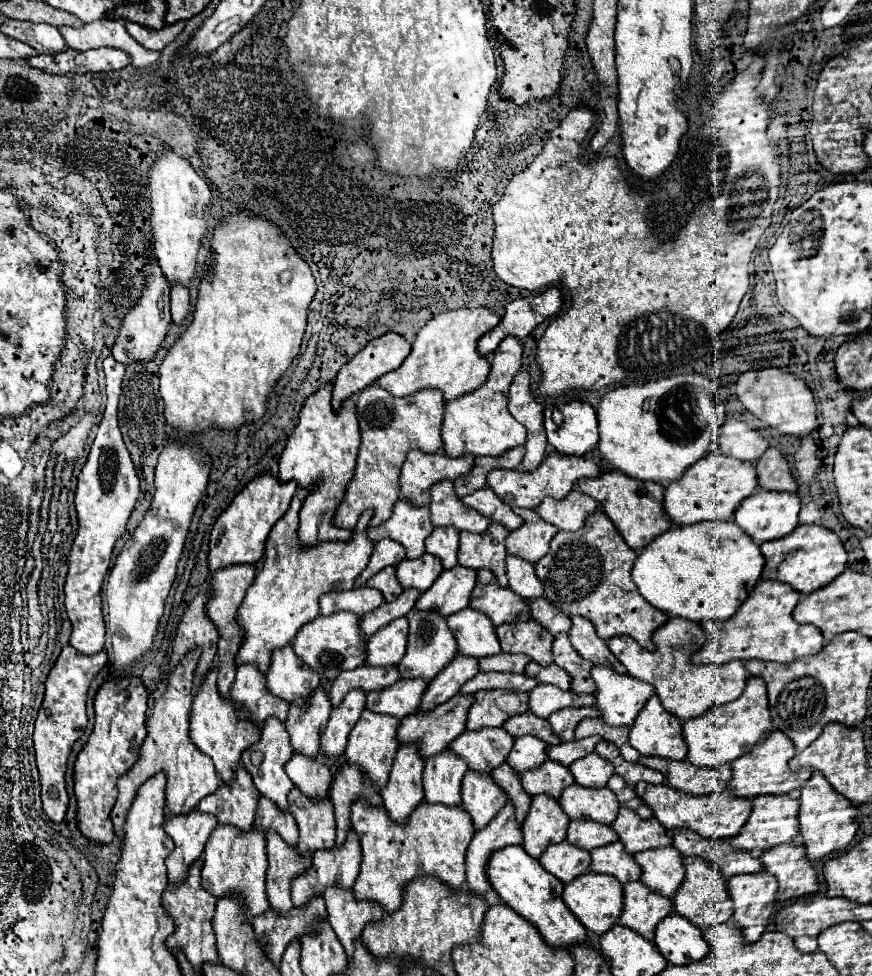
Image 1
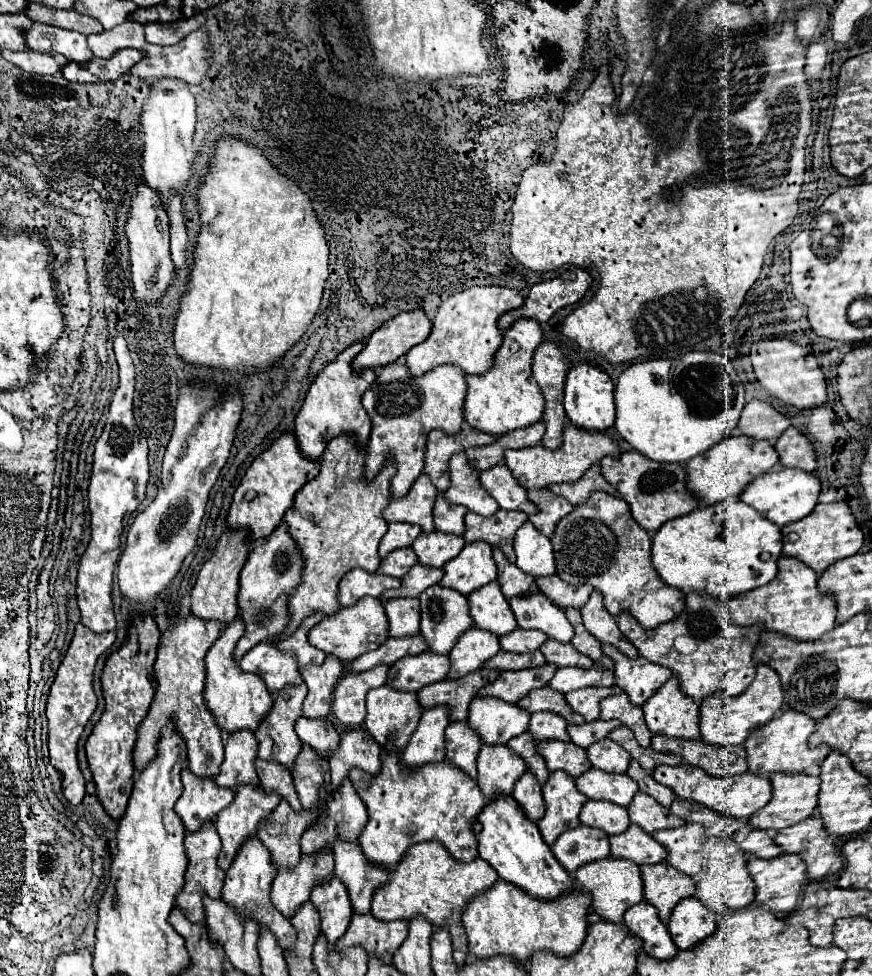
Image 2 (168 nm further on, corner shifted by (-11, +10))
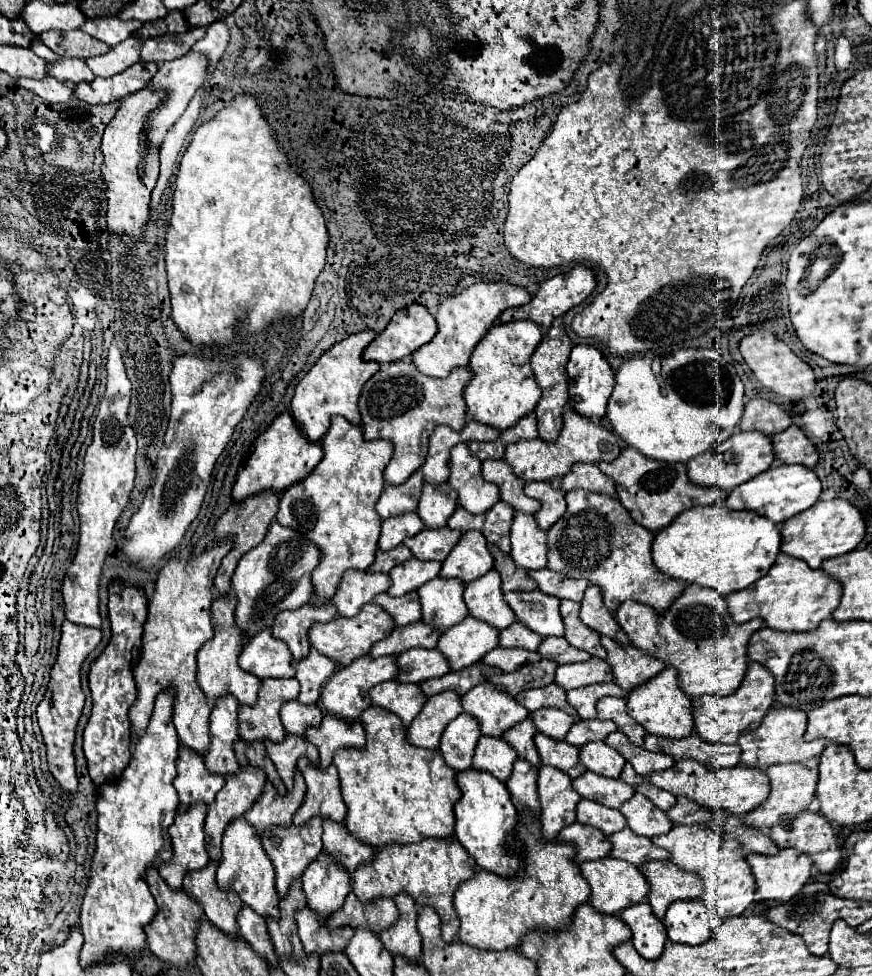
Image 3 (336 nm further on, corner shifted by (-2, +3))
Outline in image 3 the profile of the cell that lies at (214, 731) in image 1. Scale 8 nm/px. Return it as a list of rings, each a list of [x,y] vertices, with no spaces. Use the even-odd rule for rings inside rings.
[[[229,593],[225,597],[215,599],[213,605],[211,605],[211,613],[213,613],[215,637],[211,641],[207,641],[197,653],[197,683],[199,683],[201,691],[205,693],[205,697],[211,699],[211,701],[217,701],[219,697],[225,697],[225,695],[233,695],[241,705],[253,707],[257,703],[257,693],[259,693],[259,687],[261,687],[261,679],[253,677],[251,673],[245,673],[237,665],[237,657],[241,653],[243,639],[241,639],[241,633],[235,625],[235,617],[233,617],[235,595]]]

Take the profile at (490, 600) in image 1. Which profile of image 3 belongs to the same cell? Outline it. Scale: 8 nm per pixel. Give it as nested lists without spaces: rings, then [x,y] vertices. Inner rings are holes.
[[[489,545],[489,551],[495,559],[495,569],[501,575],[501,591],[535,591],[537,583],[527,575],[525,569],[519,569],[509,555],[503,555],[497,545]]]

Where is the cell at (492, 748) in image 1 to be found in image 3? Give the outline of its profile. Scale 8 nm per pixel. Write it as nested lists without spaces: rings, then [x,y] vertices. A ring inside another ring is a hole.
[[[489,683],[473,687],[467,695],[461,697],[461,705],[465,713],[477,719],[481,735],[487,737],[501,737],[507,729],[521,723],[529,715],[529,711],[513,697]]]

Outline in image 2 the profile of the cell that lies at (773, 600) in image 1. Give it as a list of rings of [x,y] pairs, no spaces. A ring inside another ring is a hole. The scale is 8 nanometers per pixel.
[[[780,556],[778,560],[778,576],[768,582],[766,586],[758,590],[750,590],[746,594],[738,594],[728,602],[730,618],[738,626],[752,626],[754,622],[762,622],[768,630],[776,630],[784,636],[798,638],[798,640],[818,640],[822,634],[830,632],[836,626],[836,602],[828,592],[818,590],[818,574],[808,568],[804,562],[790,558],[790,556]]]

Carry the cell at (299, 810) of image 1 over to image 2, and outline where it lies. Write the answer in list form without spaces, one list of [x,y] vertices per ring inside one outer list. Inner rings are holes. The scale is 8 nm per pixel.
[[[304,744],[296,756],[296,762],[292,768],[292,778],[294,778],[296,792],[298,792],[304,808],[320,804],[318,788],[324,786],[330,790],[328,760]]]

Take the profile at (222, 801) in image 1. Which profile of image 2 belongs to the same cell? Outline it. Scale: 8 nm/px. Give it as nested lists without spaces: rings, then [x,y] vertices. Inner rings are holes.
[[[238,730],[226,738],[226,756],[220,766],[220,774],[214,778],[218,786],[236,788],[238,784],[258,784],[254,770],[256,738],[250,730]]]

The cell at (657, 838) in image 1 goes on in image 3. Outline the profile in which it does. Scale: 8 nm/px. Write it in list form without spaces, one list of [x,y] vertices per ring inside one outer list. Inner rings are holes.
[[[635,793],[629,801],[625,801],[619,811],[625,815],[627,825],[637,835],[653,837],[669,833],[673,823],[667,819],[665,811],[657,809],[649,799],[645,799],[641,793]]]

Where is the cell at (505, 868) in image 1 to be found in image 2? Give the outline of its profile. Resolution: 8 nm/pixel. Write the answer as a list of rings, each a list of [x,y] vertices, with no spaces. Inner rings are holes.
[[[500,794],[500,798],[496,796],[494,800],[490,800],[478,814],[478,824],[482,826],[478,832],[478,854],[498,872],[498,876],[510,884],[516,884],[518,888],[522,888],[524,892],[528,892],[534,898],[542,898],[542,900],[552,900],[558,898],[564,892],[570,892],[570,888],[574,888],[572,878],[568,876],[568,872],[560,866],[560,862],[554,858],[552,850],[546,846],[546,842],[542,840],[538,826],[526,818],[526,814],[522,812],[522,808],[518,806],[518,802],[510,796],[510,794]]]

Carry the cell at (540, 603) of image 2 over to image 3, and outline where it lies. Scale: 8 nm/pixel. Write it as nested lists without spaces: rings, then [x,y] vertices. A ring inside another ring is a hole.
[[[541,591],[505,593],[505,601],[513,609],[519,623],[525,623],[541,637],[563,637],[563,621],[559,615],[559,601]]]

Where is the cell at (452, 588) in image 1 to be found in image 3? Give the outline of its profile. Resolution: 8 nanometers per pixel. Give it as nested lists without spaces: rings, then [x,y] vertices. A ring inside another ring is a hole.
[[[467,531],[449,553],[439,575],[443,579],[459,579],[471,583],[493,569],[493,557],[487,551],[487,541],[479,531]]]

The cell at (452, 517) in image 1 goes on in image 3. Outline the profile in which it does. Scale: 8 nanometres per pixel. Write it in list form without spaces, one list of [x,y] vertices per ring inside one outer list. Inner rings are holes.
[[[467,445],[451,449],[451,475],[449,485],[457,493],[457,505],[471,515],[487,513],[499,501],[499,489],[481,477],[481,461],[473,457]]]

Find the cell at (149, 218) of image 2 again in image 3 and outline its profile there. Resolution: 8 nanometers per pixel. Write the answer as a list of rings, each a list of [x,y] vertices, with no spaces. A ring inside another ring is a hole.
[[[141,89],[123,99],[113,121],[105,127],[101,151],[105,155],[103,179],[107,183],[107,227],[117,237],[141,239],[149,221],[149,199],[159,177],[159,149],[151,147],[145,137],[145,117],[161,103],[161,93]]]

